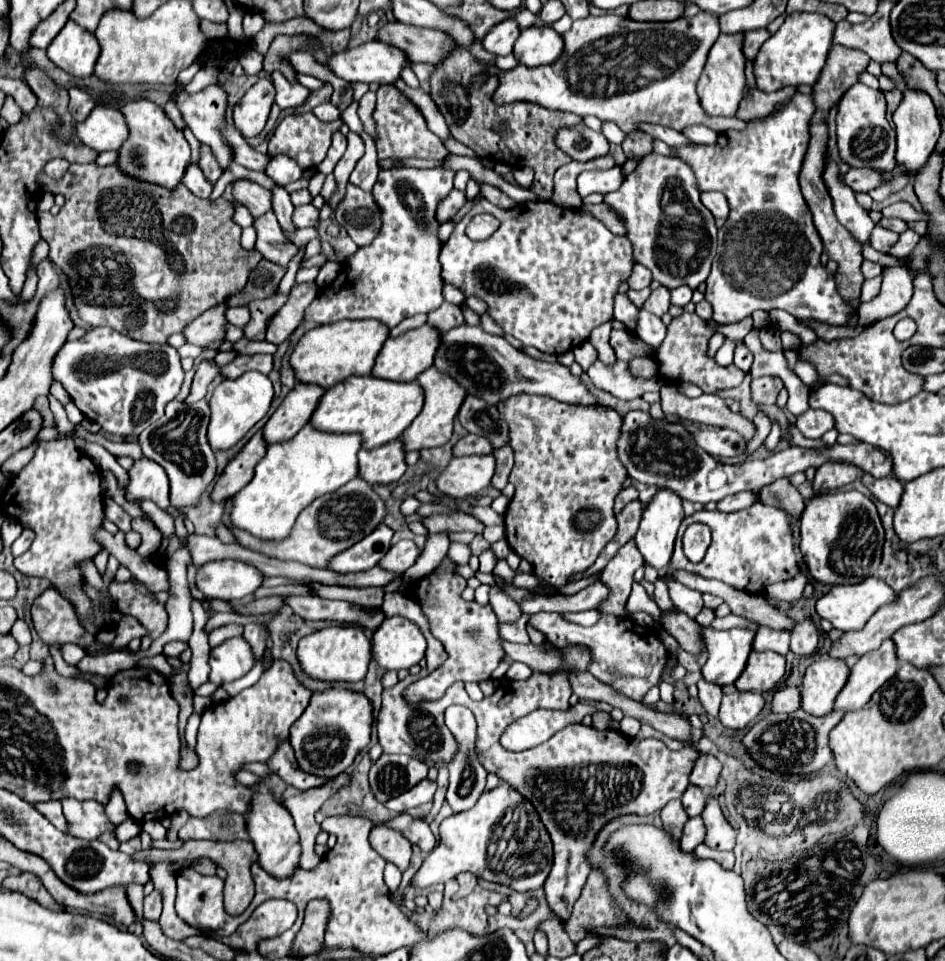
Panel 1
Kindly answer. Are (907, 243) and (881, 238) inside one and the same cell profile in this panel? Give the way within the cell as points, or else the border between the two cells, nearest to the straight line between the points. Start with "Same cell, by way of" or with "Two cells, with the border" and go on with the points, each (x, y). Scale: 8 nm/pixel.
Two cells, with the border (889, 254), (889, 251), (892, 249), (892, 246), (895, 246), (898, 243), (898, 240), (900, 239), (900, 234)

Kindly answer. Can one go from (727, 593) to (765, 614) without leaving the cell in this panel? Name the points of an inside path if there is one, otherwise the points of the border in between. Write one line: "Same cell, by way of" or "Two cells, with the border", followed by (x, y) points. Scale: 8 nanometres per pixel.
Same cell, by way of (746, 600)

